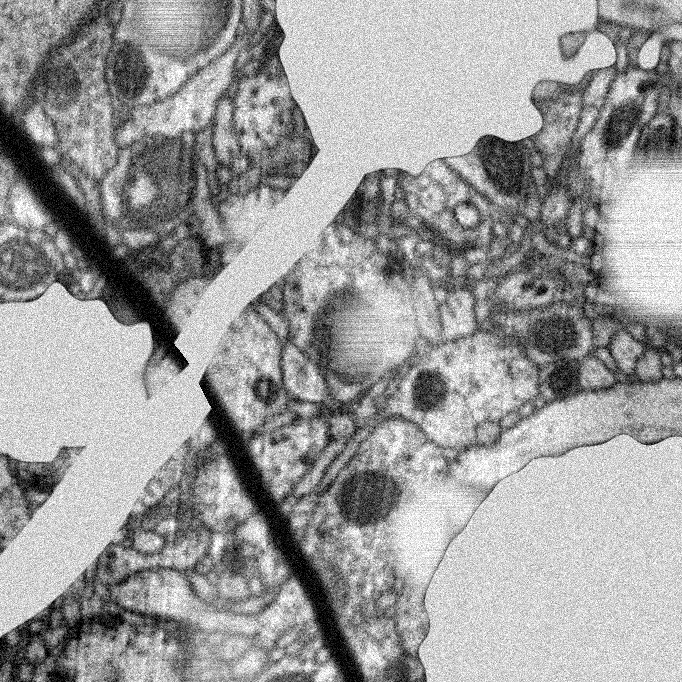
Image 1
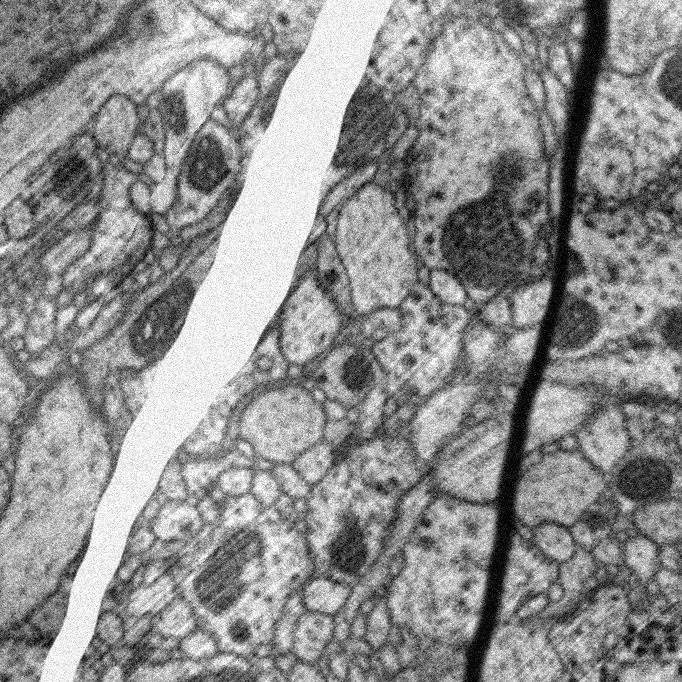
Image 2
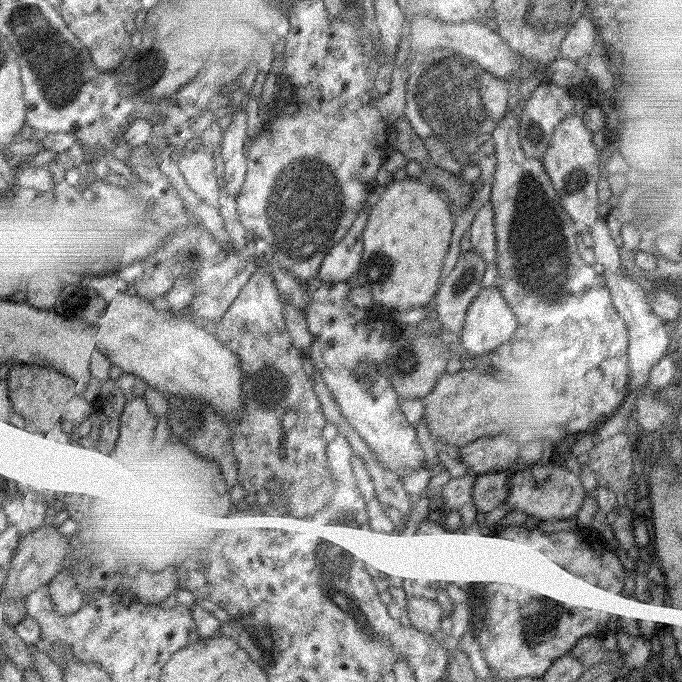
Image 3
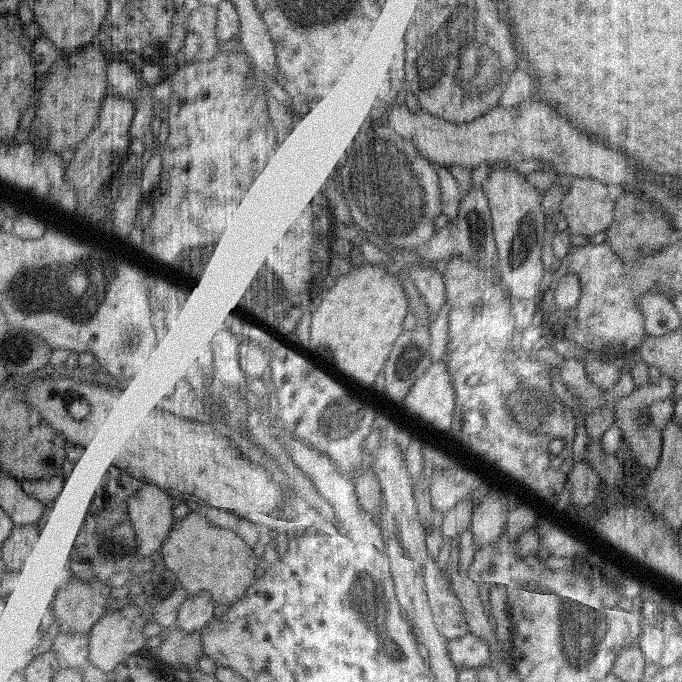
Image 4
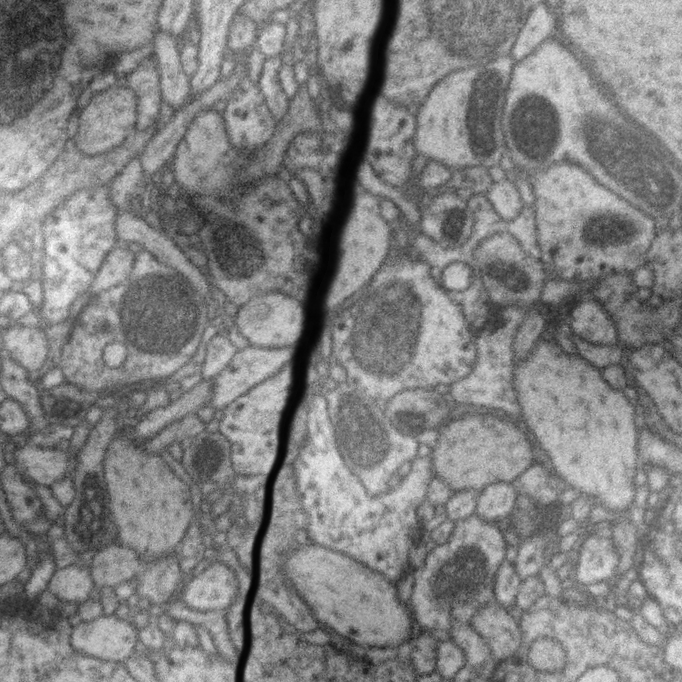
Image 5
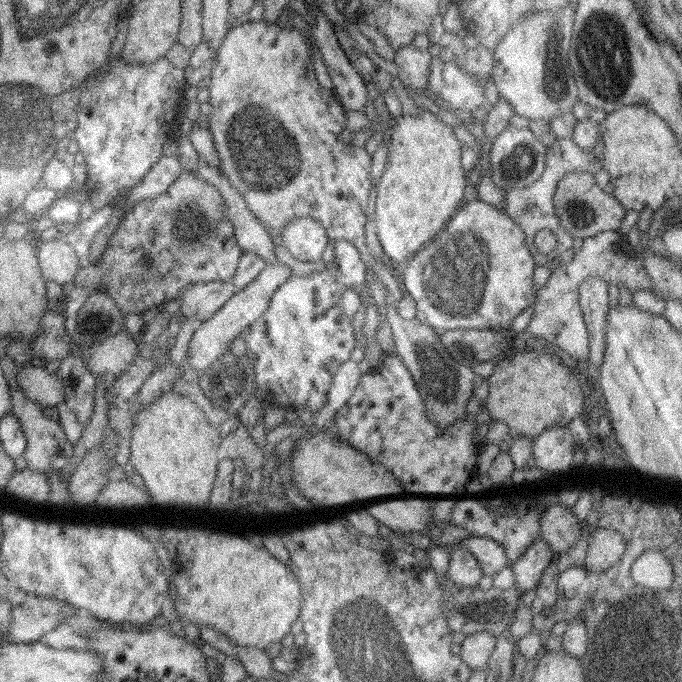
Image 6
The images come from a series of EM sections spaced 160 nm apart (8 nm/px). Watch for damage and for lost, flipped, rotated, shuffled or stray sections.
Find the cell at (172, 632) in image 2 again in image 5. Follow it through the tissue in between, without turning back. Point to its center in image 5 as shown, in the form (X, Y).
(502, 631)

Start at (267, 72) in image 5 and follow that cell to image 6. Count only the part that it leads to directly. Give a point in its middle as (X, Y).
(352, 90)

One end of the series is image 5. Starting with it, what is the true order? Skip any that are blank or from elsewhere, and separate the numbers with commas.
5, 6, 2, 4, 3, 1

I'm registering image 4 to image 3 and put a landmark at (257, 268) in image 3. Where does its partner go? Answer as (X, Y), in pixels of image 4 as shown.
(217, 348)

